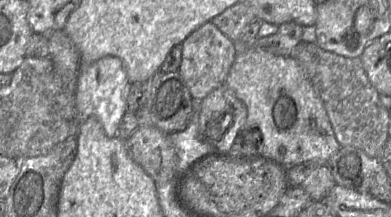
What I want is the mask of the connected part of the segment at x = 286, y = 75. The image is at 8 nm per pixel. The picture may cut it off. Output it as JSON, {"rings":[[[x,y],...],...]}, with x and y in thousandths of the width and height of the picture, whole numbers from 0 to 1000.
{"rings":[[[645,198],[601,203],[609,249],[575,392],[632,498],[624,590],[642,585],[665,608],[660,719],[721,770],[790,742],[834,760],[872,673],[826,465],[765,286],[747,258],[701,253]]]}

